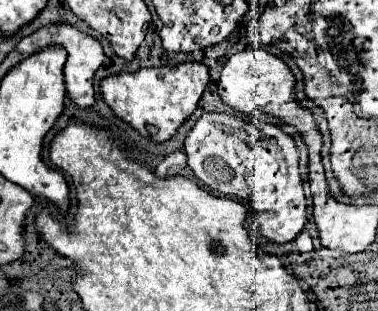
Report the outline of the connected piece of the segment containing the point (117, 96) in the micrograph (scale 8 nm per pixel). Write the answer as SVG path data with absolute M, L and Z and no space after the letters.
M190 61L180 63L176 67L164 65L138 69L132 73L108 75L100 81L100 91L104 101L120 119L130 123L144 137L150 137L160 143L170 139L176 133L176 129L184 123L184 119L194 113L208 81L208 67L204 63Z

